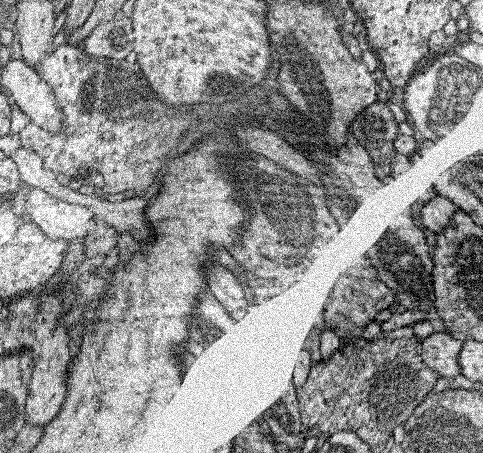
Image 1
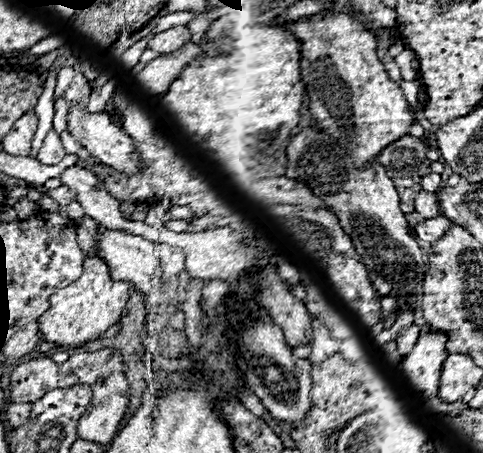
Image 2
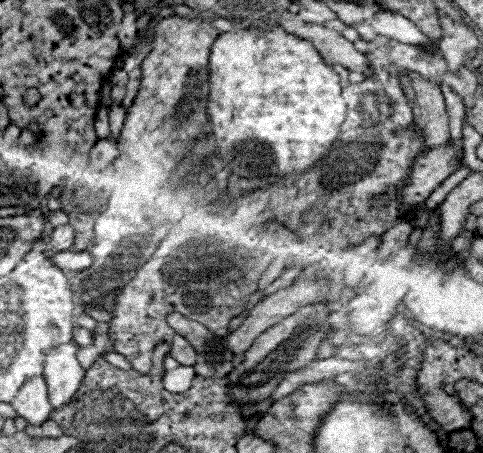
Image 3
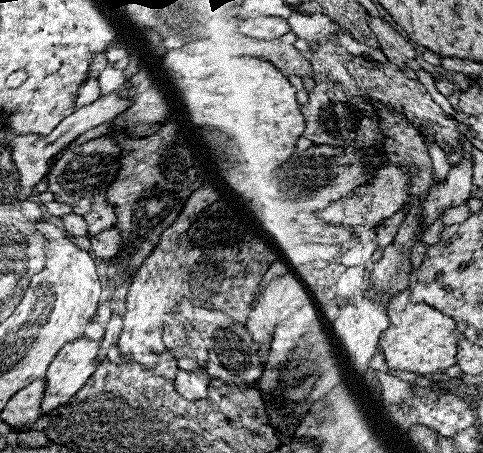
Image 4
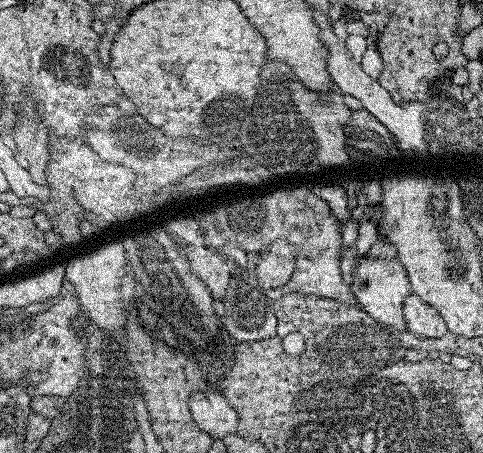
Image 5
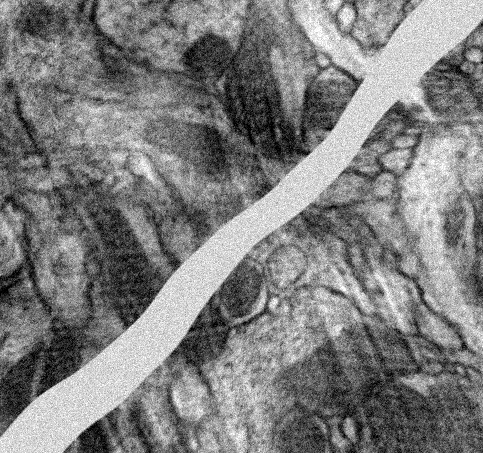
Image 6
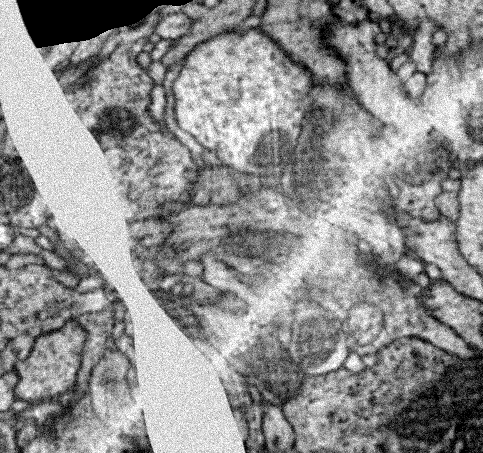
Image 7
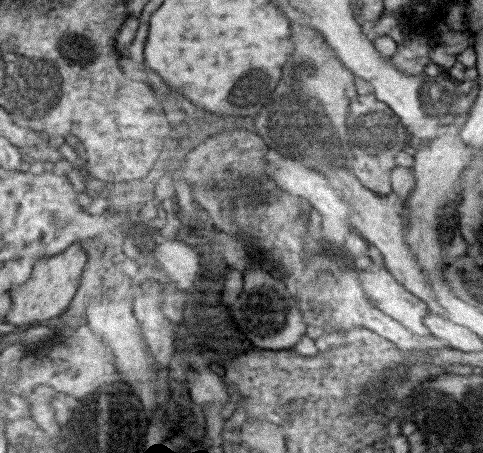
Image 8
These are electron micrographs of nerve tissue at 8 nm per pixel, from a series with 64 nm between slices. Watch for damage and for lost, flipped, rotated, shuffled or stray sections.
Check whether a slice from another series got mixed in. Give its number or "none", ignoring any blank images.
none

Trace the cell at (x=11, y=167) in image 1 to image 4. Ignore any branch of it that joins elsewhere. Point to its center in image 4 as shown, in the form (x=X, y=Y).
(x=455, y=216)

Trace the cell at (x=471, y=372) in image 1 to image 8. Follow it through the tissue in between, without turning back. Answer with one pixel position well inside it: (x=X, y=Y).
(x=464, y=338)

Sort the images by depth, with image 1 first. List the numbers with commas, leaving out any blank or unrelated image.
1, 2, 3, 4, 5, 6, 7, 8

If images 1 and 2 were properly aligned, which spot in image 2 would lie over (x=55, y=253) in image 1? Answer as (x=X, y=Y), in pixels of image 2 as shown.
(x=117, y=296)

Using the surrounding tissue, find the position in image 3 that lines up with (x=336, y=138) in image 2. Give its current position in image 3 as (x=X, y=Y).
(x=179, y=178)

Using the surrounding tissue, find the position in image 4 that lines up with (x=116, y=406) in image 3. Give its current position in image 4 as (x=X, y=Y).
(x=119, y=415)

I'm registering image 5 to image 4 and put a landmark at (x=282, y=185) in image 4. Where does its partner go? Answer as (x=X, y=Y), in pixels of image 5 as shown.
(x=147, y=145)

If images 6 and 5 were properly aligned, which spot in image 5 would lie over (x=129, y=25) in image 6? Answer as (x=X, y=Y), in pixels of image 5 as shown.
(x=144, y=84)

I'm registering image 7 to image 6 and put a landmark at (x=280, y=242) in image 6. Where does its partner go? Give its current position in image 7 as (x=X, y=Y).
(x=363, y=293)

